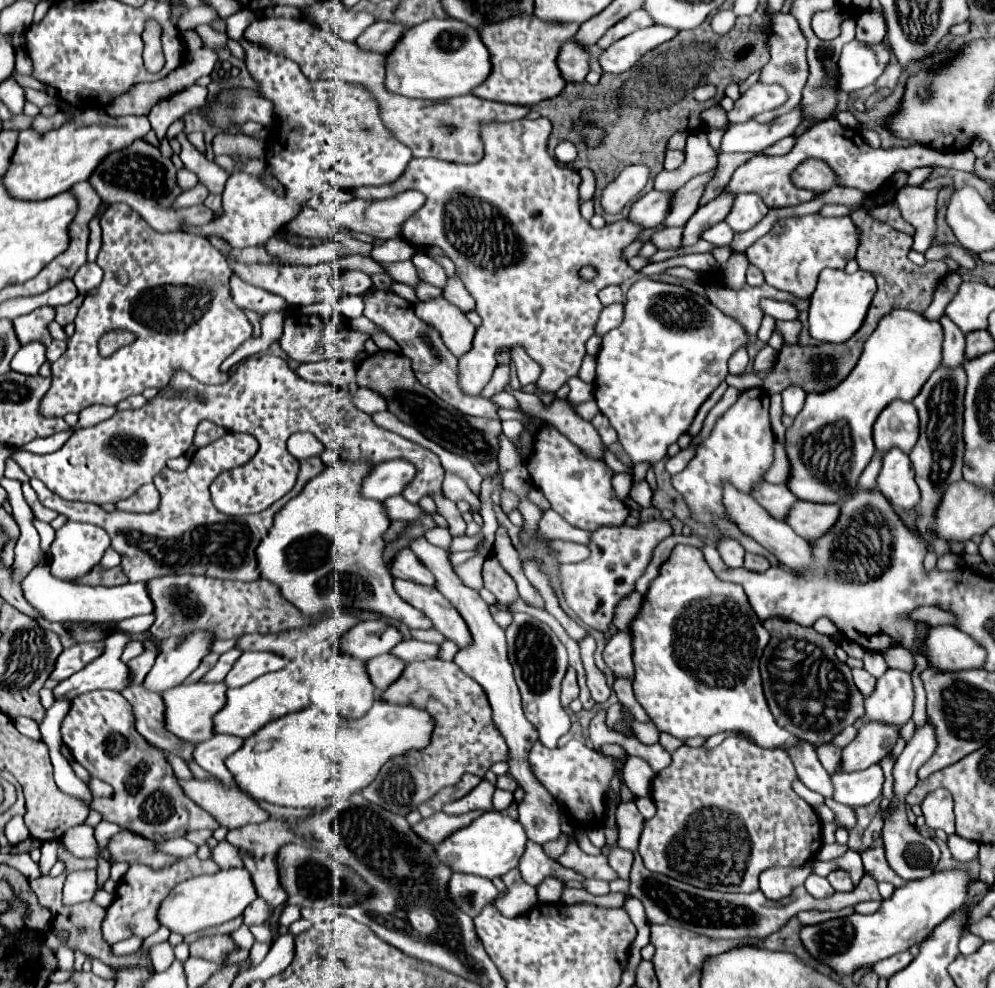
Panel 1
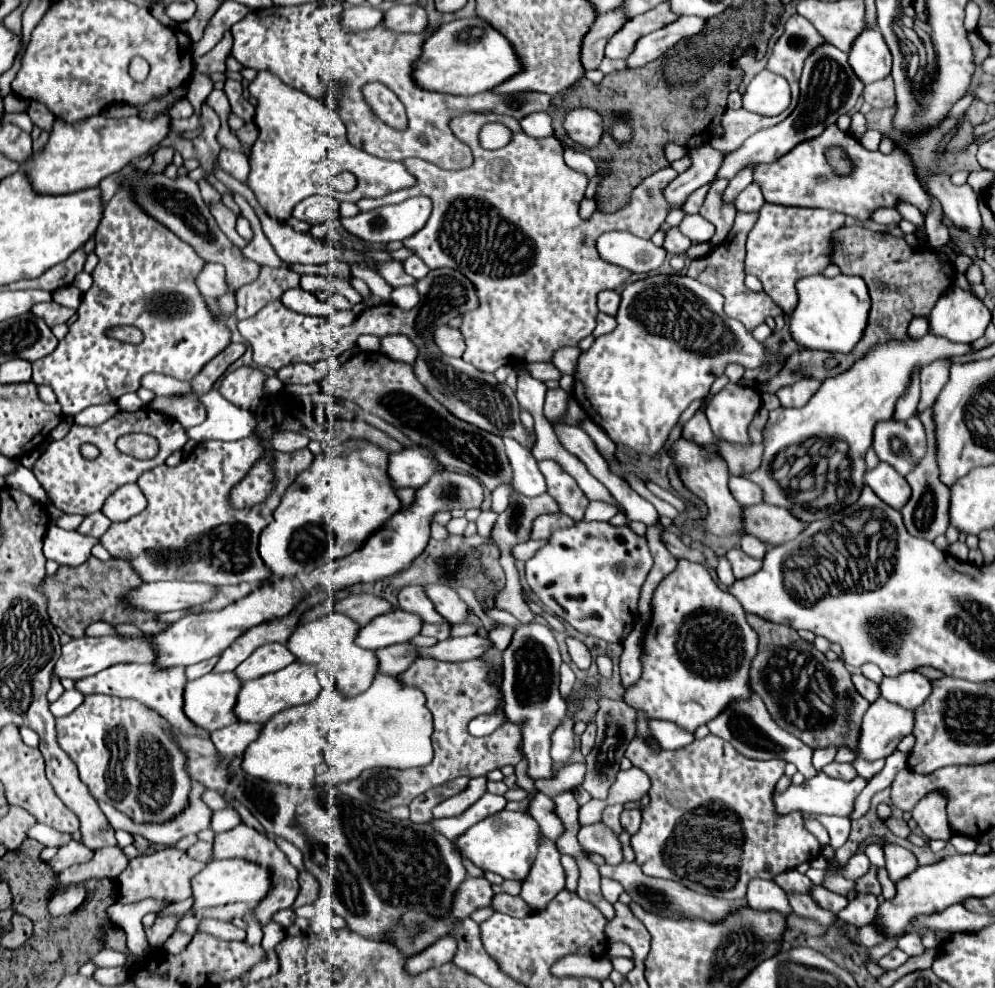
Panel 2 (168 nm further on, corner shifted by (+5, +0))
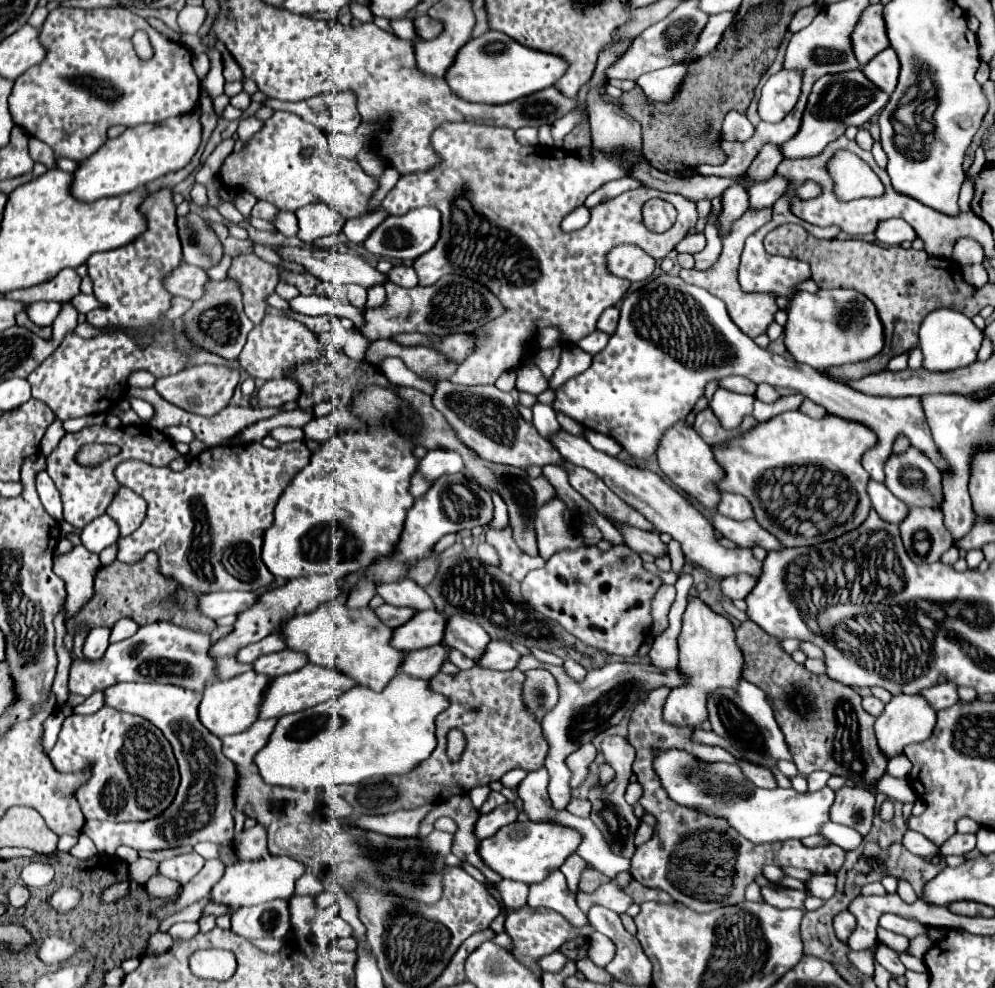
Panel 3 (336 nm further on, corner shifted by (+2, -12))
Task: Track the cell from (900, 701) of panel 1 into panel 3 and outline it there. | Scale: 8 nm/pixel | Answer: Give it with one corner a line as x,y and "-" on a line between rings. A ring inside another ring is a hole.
946,681
946,683
934,685
934,687
930,687
930,689
924,689
922,695
924,695
928,701
932,701
930,705
932,705
936,711
940,711
940,709
952,707
952,705
958,701
958,687

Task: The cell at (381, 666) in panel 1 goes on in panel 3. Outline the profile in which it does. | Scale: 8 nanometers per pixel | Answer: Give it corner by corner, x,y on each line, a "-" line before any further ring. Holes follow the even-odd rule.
442,643
426,647
426,649
418,649
418,651
410,651
402,663
402,671
410,677
418,677
418,679
432,679
442,663
448,661
448,653
444,649

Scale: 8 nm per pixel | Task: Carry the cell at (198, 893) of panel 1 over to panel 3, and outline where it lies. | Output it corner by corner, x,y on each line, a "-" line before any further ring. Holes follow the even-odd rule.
268,855
268,857
256,859
256,861
234,863
224,871
222,879
214,885
210,895
212,895
214,903
224,903
234,909
266,903
272,899
290,899
294,895
294,883
298,881
298,877
304,875
304,871
306,871
306,867
292,857

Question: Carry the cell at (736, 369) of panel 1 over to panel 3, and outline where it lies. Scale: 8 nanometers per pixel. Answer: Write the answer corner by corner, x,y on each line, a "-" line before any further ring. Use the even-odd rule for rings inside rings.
726,377
726,379
720,381
720,385
734,391
734,393
746,393
746,395
756,393
756,383
748,381
746,377

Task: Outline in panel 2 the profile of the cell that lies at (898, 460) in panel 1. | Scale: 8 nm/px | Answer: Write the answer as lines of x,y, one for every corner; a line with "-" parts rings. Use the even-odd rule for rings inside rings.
883,461
873,471
867,471
865,483
893,509
901,509
911,497
911,487
905,477
901,477
891,465
885,465

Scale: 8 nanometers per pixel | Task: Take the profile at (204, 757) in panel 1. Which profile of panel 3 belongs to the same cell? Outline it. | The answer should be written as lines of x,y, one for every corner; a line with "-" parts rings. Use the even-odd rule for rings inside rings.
258,719
250,729
222,739
224,755
238,767
254,763
254,755
268,743
278,719

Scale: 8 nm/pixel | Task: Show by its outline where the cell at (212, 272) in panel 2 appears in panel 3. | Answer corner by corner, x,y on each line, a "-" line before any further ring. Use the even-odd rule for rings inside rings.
182,261
166,279
164,279
164,287
168,289
168,293
172,295
180,295
186,297
190,301
196,301
196,297
200,299
204,295
204,283
206,283
206,273
200,267
188,265
186,261

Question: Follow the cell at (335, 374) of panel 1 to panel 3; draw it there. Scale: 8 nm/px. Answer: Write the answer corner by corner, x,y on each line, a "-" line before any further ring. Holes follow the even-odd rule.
292,379
266,381
256,393
260,407
282,407
284,403
296,401
298,395
300,395
300,387

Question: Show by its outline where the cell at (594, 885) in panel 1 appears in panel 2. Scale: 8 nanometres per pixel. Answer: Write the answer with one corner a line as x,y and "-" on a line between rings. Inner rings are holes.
603,877
603,879
601,879
601,893
603,893
603,897
605,897
609,903
615,903
617,897
623,893
623,887
621,887
617,881

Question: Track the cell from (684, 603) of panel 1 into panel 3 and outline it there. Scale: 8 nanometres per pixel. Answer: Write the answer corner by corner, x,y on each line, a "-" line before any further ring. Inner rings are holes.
692,597
688,603
684,617
682,617
682,633
678,637
680,645
680,663
678,669
690,677
688,685
676,687
668,693
664,703
664,721
672,725
692,725
698,727
708,719
706,709
706,697
708,691
718,687
736,687
738,679
742,677
742,653
734,641
734,629
732,623
710,611
708,605
704,605
698,597

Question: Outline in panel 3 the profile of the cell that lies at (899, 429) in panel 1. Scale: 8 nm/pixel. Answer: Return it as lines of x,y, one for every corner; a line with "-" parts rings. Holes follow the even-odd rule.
914,447
888,459
886,487
908,507
940,507
942,503
940,471

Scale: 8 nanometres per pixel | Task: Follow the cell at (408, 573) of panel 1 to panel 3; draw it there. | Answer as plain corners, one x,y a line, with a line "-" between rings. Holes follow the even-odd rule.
450,617
446,625
444,643
462,651
468,659
476,663
484,655
484,649
490,643
490,637
474,621
468,621
464,617

